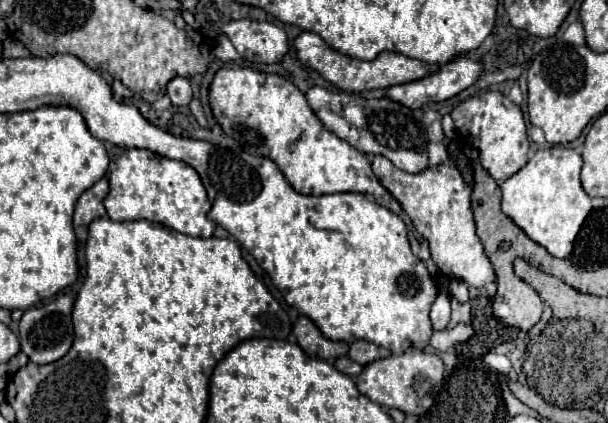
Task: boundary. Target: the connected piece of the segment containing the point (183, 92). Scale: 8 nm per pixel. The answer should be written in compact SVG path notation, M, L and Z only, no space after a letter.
M180 76L172 78L172 80L168 82L166 92L168 92L172 104L176 104L176 106L186 106L186 104L190 104L190 100L192 100L192 88L190 88L188 78L180 78Z

